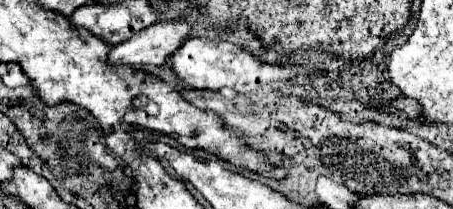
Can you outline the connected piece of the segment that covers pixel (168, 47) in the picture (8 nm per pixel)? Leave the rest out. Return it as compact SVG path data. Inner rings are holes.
M164 20L140 30L130 40L112 46L108 60L114 66L164 66L166 60L190 38L192 26L186 20Z

